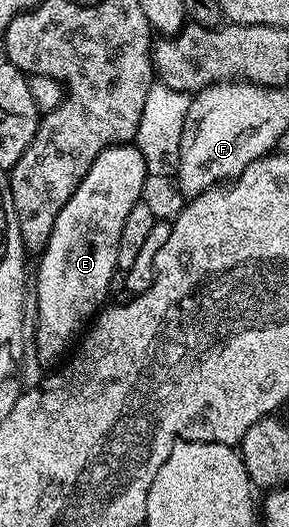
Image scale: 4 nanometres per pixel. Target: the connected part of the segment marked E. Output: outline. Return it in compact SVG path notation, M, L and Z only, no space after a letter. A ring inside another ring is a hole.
M134 144L110 146L95 157L81 184L77 184L77 192L73 192L65 208L61 208L57 224L53 224L53 232L49 236L47 246L41 252L40 258L43 259L39 262L39 275L36 278L34 275L33 278L35 310L39 313L39 323L35 326L35 350L39 353L41 361L51 362L58 354L66 355L84 333L85 323L94 319L108 301L106 298L109 298L111 277L117 268L121 228L125 228L125 220L133 204L137 204L144 197L143 185L146 182L149 182L149 175L139 149Z

